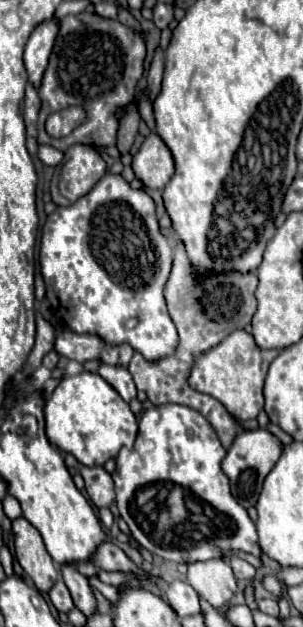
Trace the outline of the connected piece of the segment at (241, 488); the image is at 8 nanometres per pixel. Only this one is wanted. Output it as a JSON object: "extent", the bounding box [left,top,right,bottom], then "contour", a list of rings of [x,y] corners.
{"extent":[223,429,283,509],"contour":[[[267,429],[243,431],[243,433],[239,433],[239,437],[235,437],[231,449],[227,451],[227,457],[223,459],[223,471],[227,473],[227,477],[231,481],[231,493],[235,493],[235,499],[243,507],[249,509],[257,503],[263,481],[271,473],[275,463],[279,461],[281,453],[283,453],[283,443]]]}

